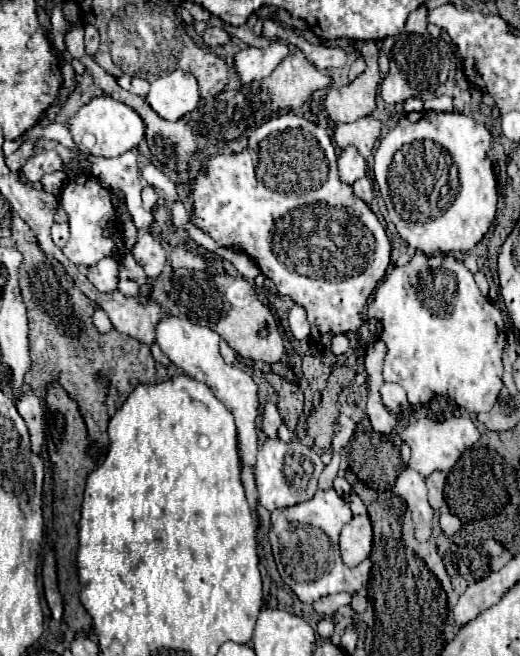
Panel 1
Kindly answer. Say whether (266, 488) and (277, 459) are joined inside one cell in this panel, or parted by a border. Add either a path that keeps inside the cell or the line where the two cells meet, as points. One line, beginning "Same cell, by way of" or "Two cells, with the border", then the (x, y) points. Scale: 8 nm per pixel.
Same cell, by way of (271, 474)

